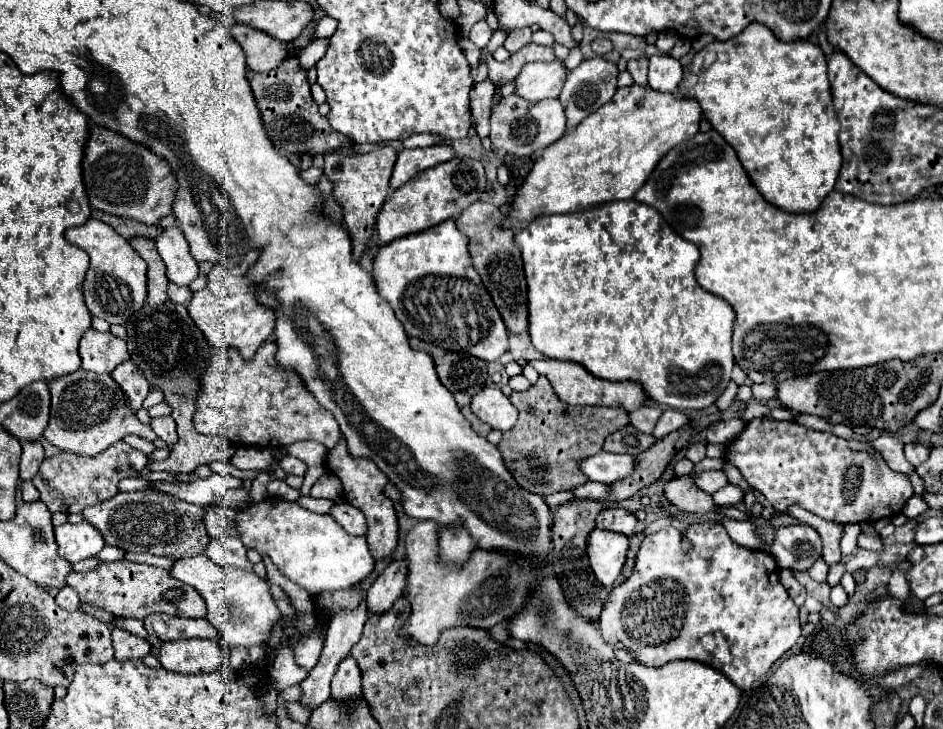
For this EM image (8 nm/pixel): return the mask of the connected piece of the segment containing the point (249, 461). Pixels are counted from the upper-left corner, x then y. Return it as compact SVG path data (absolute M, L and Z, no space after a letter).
M254 446L238 448L230 460L240 470L270 470L274 464L274 456L270 450Z

